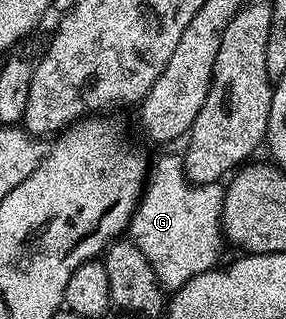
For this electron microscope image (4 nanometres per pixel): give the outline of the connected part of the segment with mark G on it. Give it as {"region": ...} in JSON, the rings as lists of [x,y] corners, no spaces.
{"region":[[[164,155],[151,166],[150,176],[134,211],[128,231],[153,267],[159,283],[170,291],[185,285],[191,277],[211,270],[224,244],[221,234],[225,188],[219,183],[192,184],[185,174],[183,158]]]}

